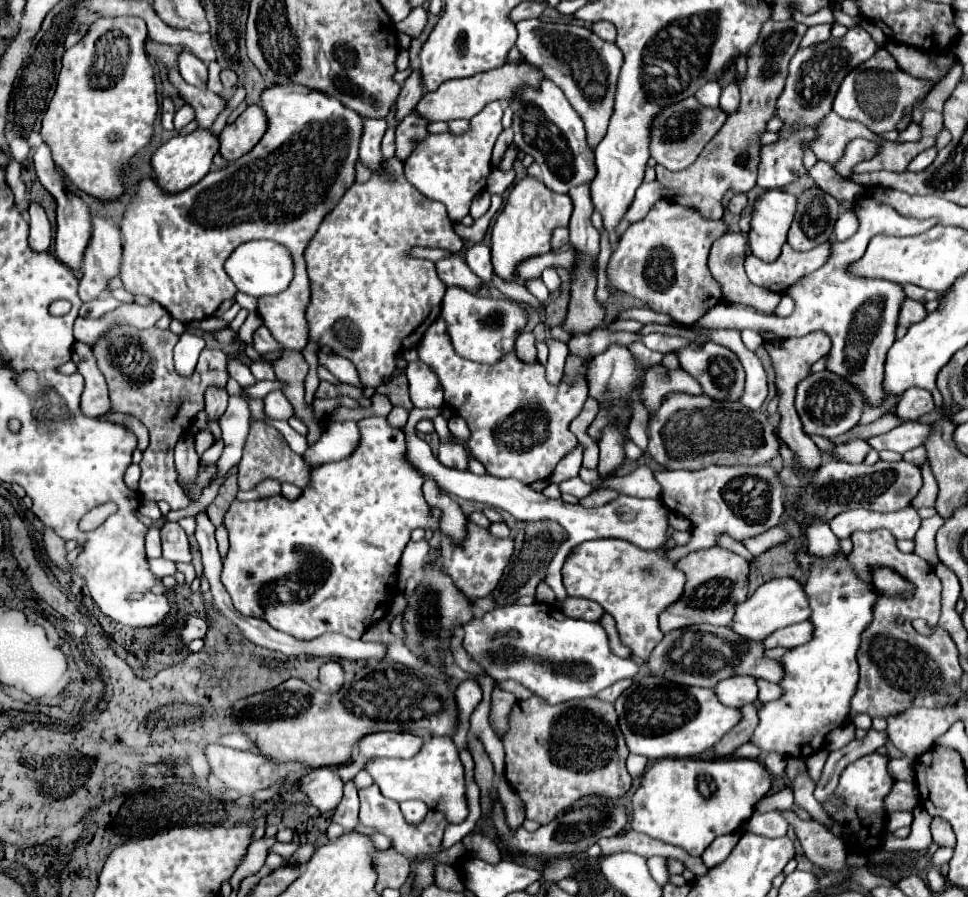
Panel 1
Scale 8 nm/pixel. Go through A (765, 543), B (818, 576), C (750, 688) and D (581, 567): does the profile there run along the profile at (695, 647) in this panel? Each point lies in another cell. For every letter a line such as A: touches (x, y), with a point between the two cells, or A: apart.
A: apart
B: touches (783, 671)
C: touches (736, 675)
D: touches (655, 647)

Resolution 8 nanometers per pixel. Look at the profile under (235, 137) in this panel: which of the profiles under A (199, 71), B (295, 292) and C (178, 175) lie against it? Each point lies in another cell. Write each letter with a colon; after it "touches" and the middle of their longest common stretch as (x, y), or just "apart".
A: apart
B: touches (260, 138)
C: touches (220, 142)

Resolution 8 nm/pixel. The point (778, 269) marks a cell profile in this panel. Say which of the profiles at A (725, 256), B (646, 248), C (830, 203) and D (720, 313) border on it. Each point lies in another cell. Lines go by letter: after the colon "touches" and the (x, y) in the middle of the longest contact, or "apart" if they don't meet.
A: touches (754, 282)
B: apart
C: touches (807, 250)
D: touches (812, 270)

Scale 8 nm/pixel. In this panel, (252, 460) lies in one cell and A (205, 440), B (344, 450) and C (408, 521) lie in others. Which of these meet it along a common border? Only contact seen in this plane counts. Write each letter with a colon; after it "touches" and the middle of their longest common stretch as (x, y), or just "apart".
A: apart
B: touches (305, 463)
C: touches (308, 480)

